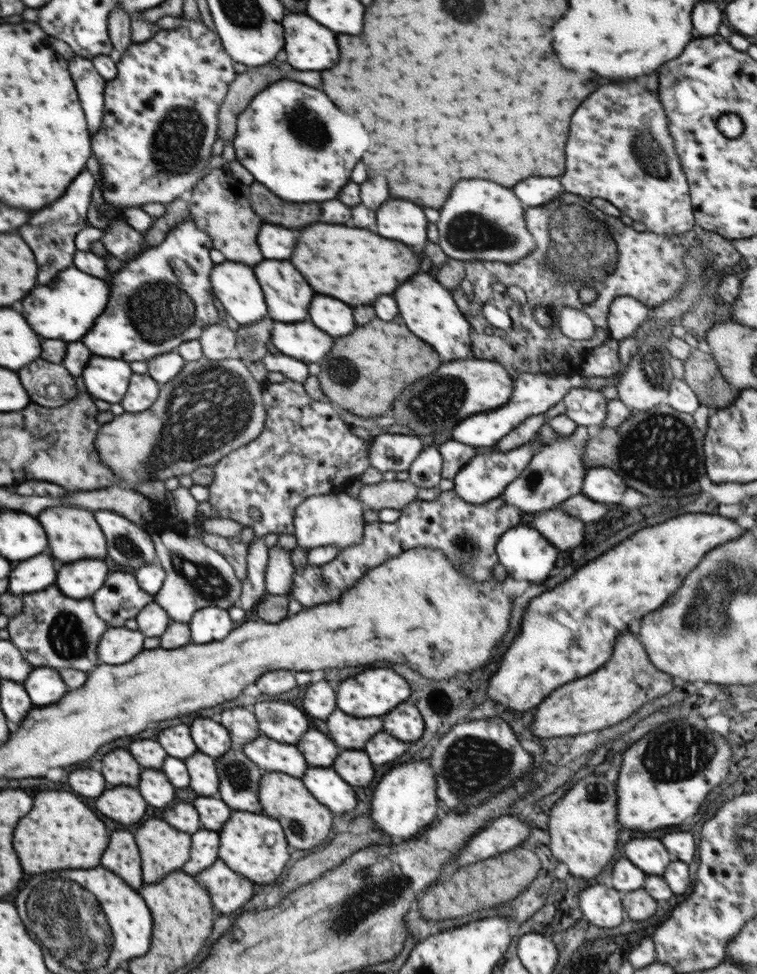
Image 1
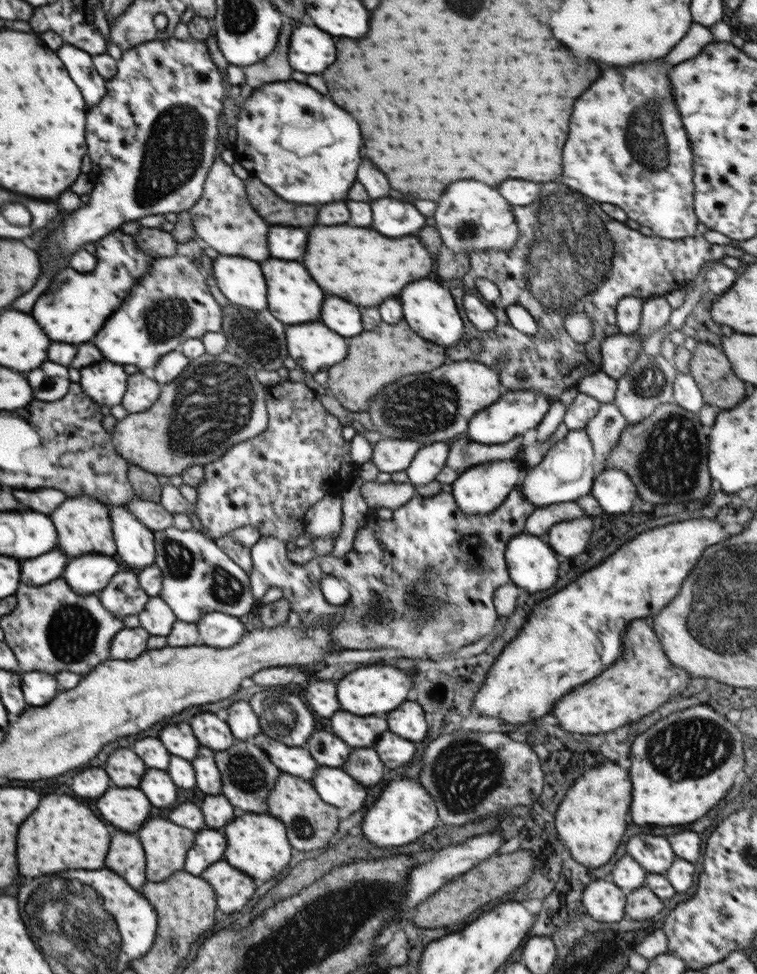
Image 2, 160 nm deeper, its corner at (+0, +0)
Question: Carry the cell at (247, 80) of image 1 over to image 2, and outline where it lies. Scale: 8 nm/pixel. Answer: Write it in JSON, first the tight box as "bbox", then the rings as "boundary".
{"bbox":[243,22,294,89],"boundary":[[[294,22],[285,23],[280,31],[278,44],[272,52],[272,56],[266,56],[255,65],[243,67],[246,76],[245,83],[248,83],[253,89],[257,89],[266,82],[274,80],[289,80],[292,76],[292,68],[288,64],[288,44],[290,44],[290,34],[294,30]]]}

